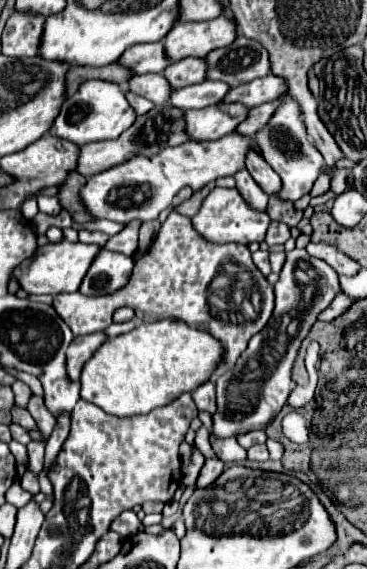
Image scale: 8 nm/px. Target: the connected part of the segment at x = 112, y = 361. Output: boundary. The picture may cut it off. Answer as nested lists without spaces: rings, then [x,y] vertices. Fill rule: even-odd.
[[[173,318],[143,322],[127,334],[109,338],[95,352],[81,372],[80,396],[115,416],[147,414],[211,380],[223,354],[221,340],[201,328],[191,328]]]

